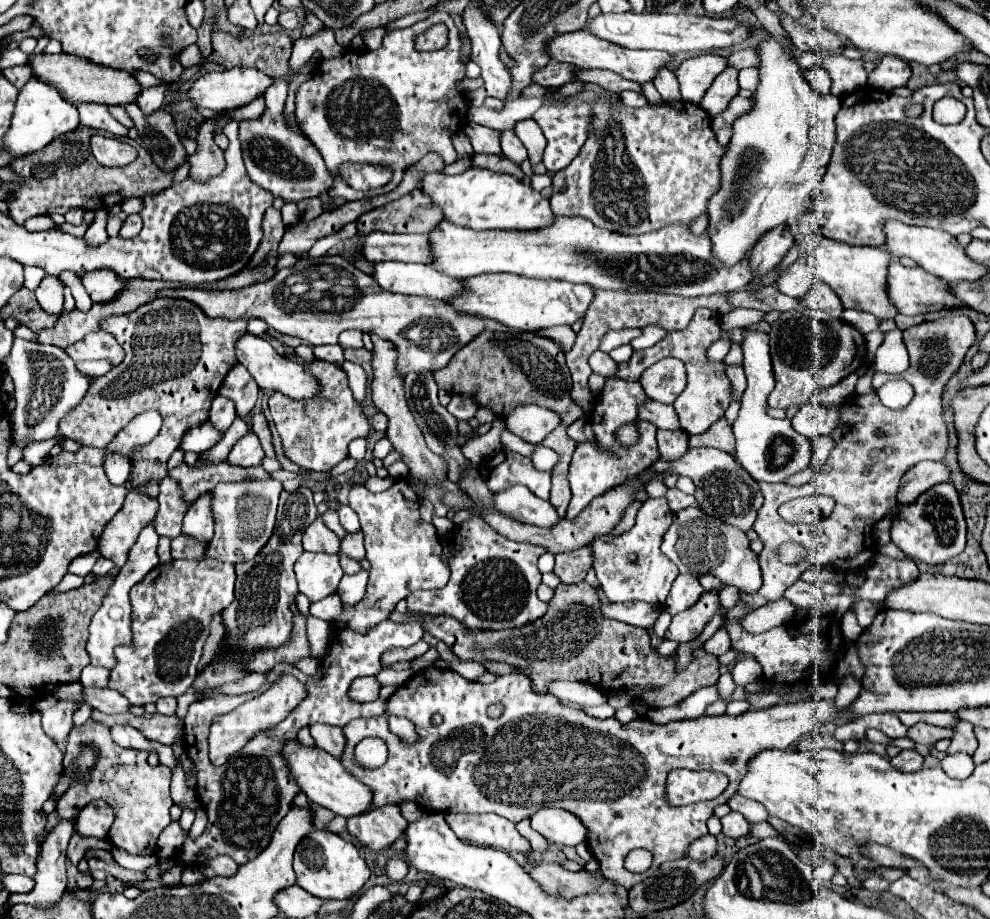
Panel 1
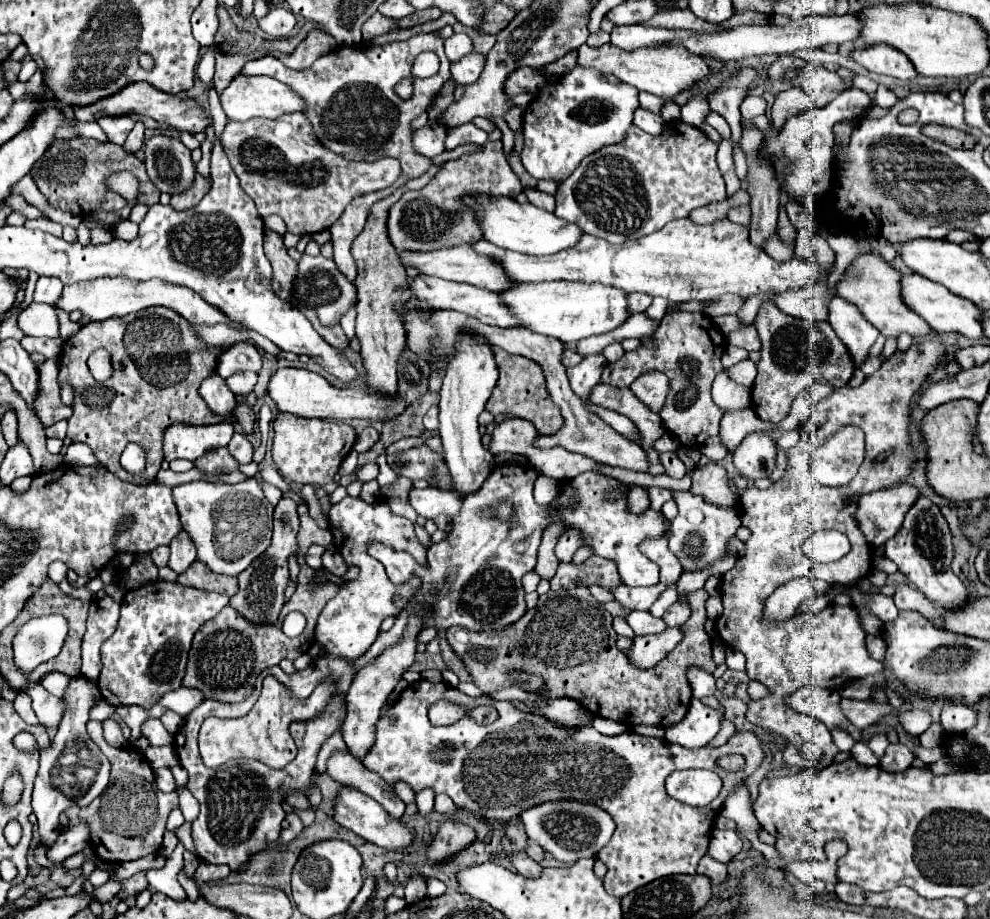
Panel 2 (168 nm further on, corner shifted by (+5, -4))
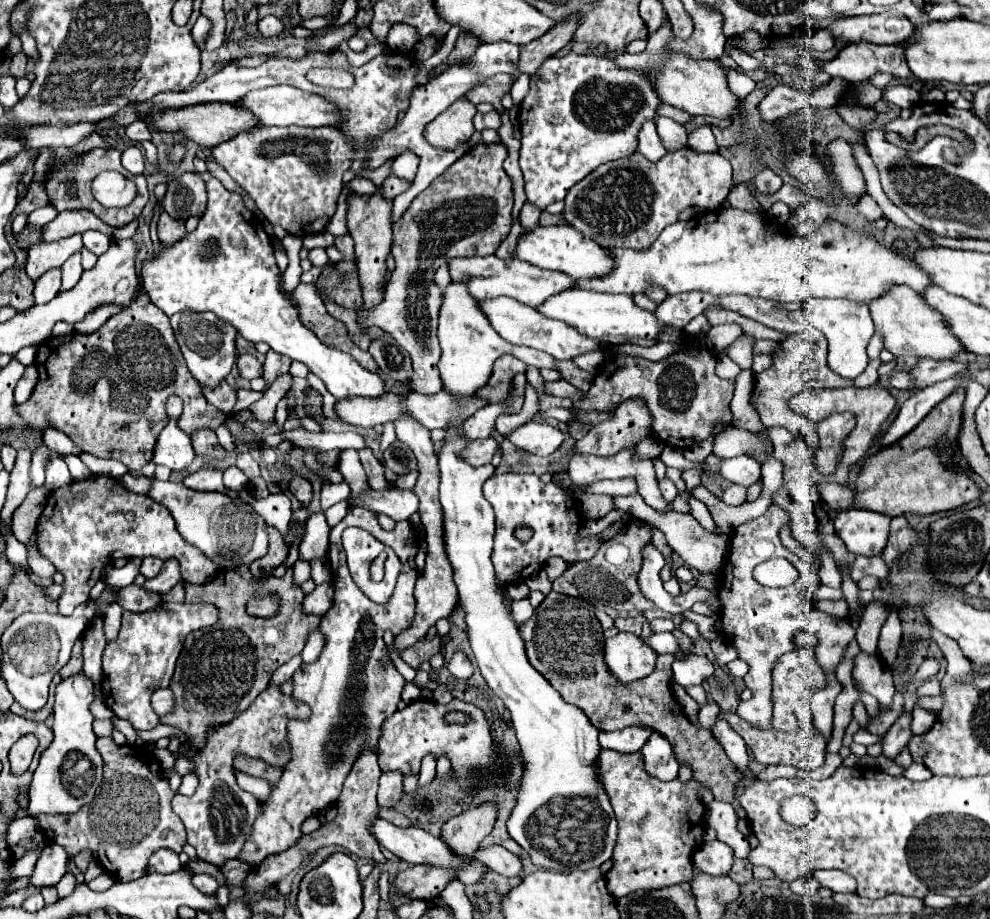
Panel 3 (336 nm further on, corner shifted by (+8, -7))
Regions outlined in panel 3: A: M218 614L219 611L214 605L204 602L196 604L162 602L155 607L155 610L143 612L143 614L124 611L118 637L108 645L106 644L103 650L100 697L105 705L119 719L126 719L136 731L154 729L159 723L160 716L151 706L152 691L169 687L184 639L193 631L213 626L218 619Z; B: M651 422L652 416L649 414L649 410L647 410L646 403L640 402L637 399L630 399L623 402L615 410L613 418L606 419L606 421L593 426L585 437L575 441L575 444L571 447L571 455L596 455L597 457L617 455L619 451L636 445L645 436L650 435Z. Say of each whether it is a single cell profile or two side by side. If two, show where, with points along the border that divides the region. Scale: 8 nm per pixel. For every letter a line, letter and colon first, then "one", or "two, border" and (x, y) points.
A: one
B: one

